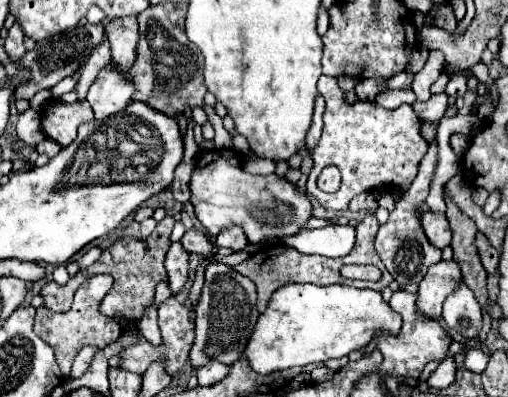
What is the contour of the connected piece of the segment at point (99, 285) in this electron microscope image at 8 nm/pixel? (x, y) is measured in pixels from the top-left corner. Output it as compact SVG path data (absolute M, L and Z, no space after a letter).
M93 276L89 278L81 288L79 292L75 294L75 300L73 300L73 306L67 314L57 314L57 312L51 312L49 308L41 306L37 308L37 316L35 316L35 334L45 340L53 352L55 352L55 358L57 358L57 364L63 372L63 376L69 376L69 370L71 370L71 364L73 364L73 358L75 354L83 348L83 346L95 346L95 348L105 348L109 346L111 342L115 342L119 336L121 336L121 328L117 326L117 322L113 322L111 318L103 316L99 312L99 304L103 300L103 296L111 290L111 276Z

